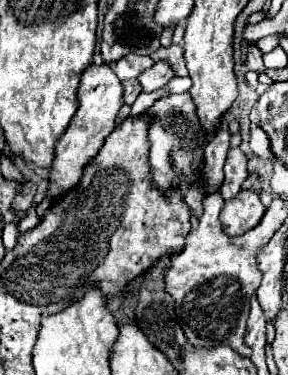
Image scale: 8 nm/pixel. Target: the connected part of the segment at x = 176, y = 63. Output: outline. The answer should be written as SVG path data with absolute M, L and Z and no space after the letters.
M167 46L167 48L159 48L157 52L151 54L153 62L157 60L165 60L173 66L173 70L177 72L177 76L187 76L187 68L185 68L185 60L183 60L183 48L181 46Z

